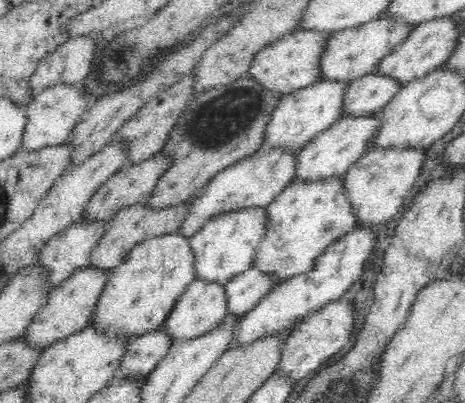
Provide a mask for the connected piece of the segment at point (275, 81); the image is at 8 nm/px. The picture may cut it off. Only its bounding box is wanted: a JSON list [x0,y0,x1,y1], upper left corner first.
[246,30,328,97]

